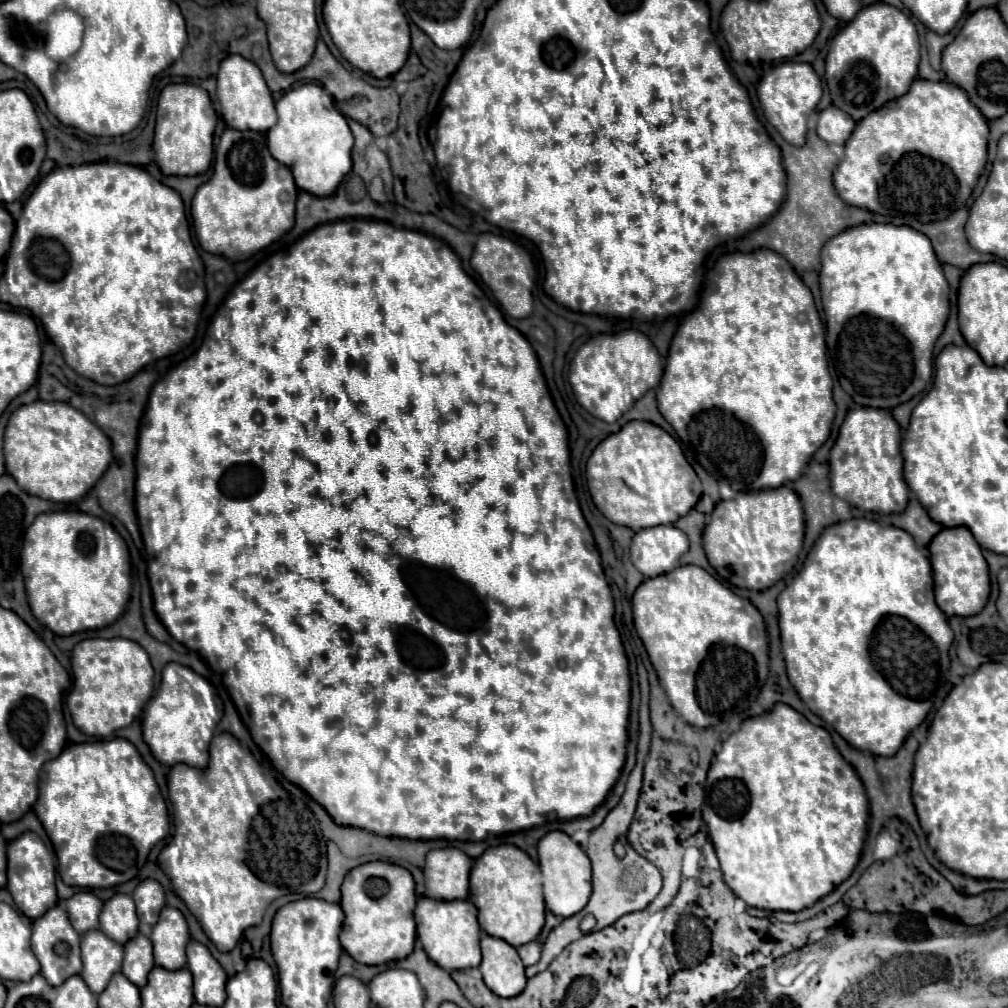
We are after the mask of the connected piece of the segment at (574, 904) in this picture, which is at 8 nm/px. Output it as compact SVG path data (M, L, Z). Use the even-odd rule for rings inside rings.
M550 832L538 842L540 870L544 878L544 900L546 908L554 916L570 918L584 910L592 896L592 868L586 852L564 832Z

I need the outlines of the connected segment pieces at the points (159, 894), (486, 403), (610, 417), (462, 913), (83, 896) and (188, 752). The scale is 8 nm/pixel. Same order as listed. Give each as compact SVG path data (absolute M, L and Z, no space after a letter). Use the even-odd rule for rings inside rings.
M144 880L136 886L132 898L136 902L136 912L138 912L140 922L154 926L160 910L166 904L164 888L156 880Z
M346 218L346 220L336 220L336 222L328 222L328 224L320 224L320 226L316 226L316 228L314 228L314 230L310 230L310 232L308 232L308 234L306 234L306 236L304 236L304 238L302 238L302 240L297 240L297 241L296 241L296 244L292 244L292 245L291 245L291 246L290 246L290 247L289 247L289 250L288 250L288 251L287 251L287 252L286 252L286 254L274 254L274 256L272 256L272 258L270 258L270 260L266 260L266 262L262 262L262 264L259 264L259 265L258 265L258 266L257 266L257 267L255 267L255 268L254 268L254 272L250 272L250 274L248 274L248 276L246 276L246 278L244 278L244 280L240 280L240 282L238 282L238 284L236 284L236 286L234 286L234 288L232 288L232 292L230 292L230 294L228 294L228 298L226 298L226 302L224 302L224 306L222 306L222 310L220 310L220 312L218 312L218 315L217 315L217 316L216 316L216 317L214 317L214 319L213 319L213 321L212 321L212 326L210 326L210 330L208 330L208 338L206 338L206 342L204 342L204 344L202 344L202 348L200 348L200 350L198 350L198 352L196 352L196 354L194 354L194 356L190 356L190 358L188 358L188 360L184 360L184 362L180 362L180 363L178 363L178 364L177 364L177 365L175 365L175 366L174 366L174 367L173 367L173 368L171 368L171 369L170 369L170 370L169 370L169 371L168 371L168 373L167 373L167 374L166 374L166 375L165 375L165 376L164 376L164 377L163 377L163 378L162 378L162 379L161 379L161 380L159 380L159 381L158 381L158 382L156 382L156 384L154 384L154 388L152 388L152 392L150 392L150 398L148 398L148 406L146 406L146 412L144 412L144 418L142 418L142 424L140 424L140 438L138 438L138 454L136 454L136 494L134 494L134 506L136 506L136 514L138 514L138 526L140 526L140 532L142 532L142 540L144 540L144 546L146 546L146 554L148 554L148 578L150 578L150 586L152 586L152 596L154 596L154 608L156 608L156 612L157 612L157 614L158 614L158 616L159 616L159 617L160 617L160 619L161 619L161 621L162 621L162 624L164 624L164 626L166 626L166 628L168 628L168 632L170 632L170 634L172 634L172 636L174 636L174 638L176 638L176 640L178 640L178 642L182 642L182 644L184 644L184 646L186 646L186 648L192 648L192 650L194 650L194 652L198 652L198 654L200 654L200 656L202 656L202 658L204 658L204 660L206 660L206 662L208 662L208 663L209 663L209 665L210 665L210 666L211 666L211 667L212 667L212 670L214 670L214 672L218 672L218 674L220 674L220 676L222 676L222 678L224 678L224 684L226 684L226 686L228 686L228 692L229 692L229 693L230 693L230 696L231 696L231 697L232 697L232 700L233 700L233 702L234 702L234 704L235 704L235 706L236 706L236 708L237 708L237 710L238 710L238 712L239 712L239 714L240 714L240 716L241 716L241 719L242 719L242 720L244 720L244 724L246 724L246 726L248 726L248 730L250 730L250 736L252 736L252 740L254 740L254 742L256 742L256 744L258 744L258 746L260 746L260 750L262 750L262 748L264 748L264 754L266 754L266 756L268 756L268 758L270 758L270 760L272 760L272 764L274 764L274 768L276 768L276 770L280 770L280 772L282 772L282 774L284 774L284 778L286 778L286 780L290 780L290 782L292 782L292 784L296 784L296 786L300 786L300 788L302 788L302 790L306 790L306 792L308 792L308 794L310 794L310 796L312 796L312 798L314 798L314 800L316 800L316 802L318 802L318 804L320 804L320 806L324 806L324 808L326 808L326 812L328 812L328 814L330 814L330 816L332 816L332 818L334 818L334 822L336 822L336 824L342 824L342 826L356 826L356 828L362 828L362 830L368 830L368 832L372 832L372 834L378 834L378 836L388 836L388 838L406 838L406 840L434 840L434 838L446 838L446 840L472 840L472 842L478 842L478 840L484 840L484 838L486 838L486 836L492 836L492 834L494 834L494 836L498 836L498 834L508 834L508 832L520 832L520 830L530 830L530 828L534 828L534 826L542 826L542 824L546 824L546 822L552 822L552 820L556 820L556 818L560 818L560 820L574 820L574 818L584 818L584 816L590 816L590 814L592 814L592 812L594 812L594 810L596 810L596 808L598 808L598 806L600 806L600 804L602 804L602 802L604 802L604 800L606 800L606 796L608 796L608 792L610 792L610 790L612 790L612 786L614 786L614 782L616 782L616 780L618 780L618 776L620 776L620 770L622 770L622 766L624 766L624 762L626 762L626 742L628 742L628 714L630 714L630 674L628 674L628 660L626 660L626 654L624 654L624 646L622 646L622 640L620 640L620 632L618 632L618 628L616 628L616 624L614 624L614 600L612 600L612 592L610 592L610 586L608 586L608 582L606 582L606 576L604 576L604 568L602 568L602 564L600 564L600 552L598 552L598 548L596 548L596 542L594 542L594 536L592 536L592 532L590 532L590 528L588 528L588 524L586 524L586 520L584 520L584 516L582 516L582 510L580 510L580 504L578 504L578 498L576 498L576 492L574 492L574 482L572 482L572 474L570 474L570 450L568 450L568 430L566 430L566 426L564 426L564 422L562 422L562 418L560 418L560 414L556 414L556 406L552 406L552 398L550 398L550 394L548 394L548 388L546 388L546 380L544 380L544 376L542 376L542 370L540 370L540 364L538 364L538 358L536 358L536 352L534 352L534 350L532 350L532 346L530 346L530 342L528 342L528 340L526 340L526 338L524 338L524 336L522 336L522 334L520 334L520 332L518 332L518 330L516 330L516 328L512 328L512 326L508 326L508 324L506 324L506 320L504 320L504 316L502 316L502 314L500 314L500 312L498 312L498 310L496 310L496 306L494 306L494 304L492 304L492 302L490 302L490 300L488 300L488 298L486 298L486 295L485 295L485 294L484 294L484 292L482 292L482 290L480 290L480 286L478 286L478 284L476 284L476 282L475 282L475 281L474 281L474 280L473 280L473 279L472 279L472 277L470 277L470 276L469 276L469 275L468 275L468 274L467 274L467 273L466 273L466 272L465 272L465 271L464 271L464 269L463 269L463 267L462 267L462 263L461 263L461 260L458 260L458 256L456 256L456 254L454 254L454 250L452 250L452 248L450 248L450 246L448 246L448 244L446 244L446 242L442 242L442 240L440 240L440 238L436 238L436 244L434 244L434 236L430 236L430 234L424 234L424 232L420 232L420 230L408 230L408 228L396 228L396 226L392 226L392 224L388 224L388 222L380 222L380 220L370 220L370 218L364 218L364 220L362 220L362 218L360 218L360 220L358 220L358 218L356 218L356 224L354 224L354 220L352 220L352 218ZM240 610L244 610L244 626L248 626L248 630L240 630ZM228 672L230 672L230 674L232 674L232 680L228 680L228 682L226 682L226 674L228 674Z
M624 330L614 336L598 334L576 352L570 364L570 384L578 404L604 422L616 422L640 396L658 386L660 378L662 362L658 350L638 330Z
M420 898L414 916L418 938L432 962L444 966L444 970L468 970L480 964L480 926L472 902L436 902L432 898Z
M78 892L70 900L66 900L66 910L68 910L70 922L78 934L98 928L100 906L102 906L102 902L90 892Z
M166 664L162 670L162 684L144 710L142 736L150 746L152 756L166 766L184 762L188 766L208 766L208 744L221 719L223 706L215 687L192 668L182 664Z

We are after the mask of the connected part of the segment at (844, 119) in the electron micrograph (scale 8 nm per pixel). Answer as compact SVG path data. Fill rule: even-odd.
M830 106L820 112L816 132L828 144L844 144L850 138L854 126L856 122L850 114L844 114L840 108Z

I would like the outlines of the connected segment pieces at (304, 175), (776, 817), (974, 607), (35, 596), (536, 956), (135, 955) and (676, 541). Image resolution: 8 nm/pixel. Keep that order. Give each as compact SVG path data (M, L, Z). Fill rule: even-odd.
M302 84L288 90L278 102L278 124L268 130L270 154L284 162L296 180L296 186L312 196L324 198L336 192L342 178L352 170L354 136L346 118L336 110L334 98L318 84Z
M776 704L768 714L748 718L742 722L740 730L734 732L724 744L722 750L714 756L714 762L708 770L706 778L706 802L704 802L704 824L708 826L708 836L714 844L716 856L720 860L720 868L724 872L724 882L732 888L732 892L742 898L748 906L764 908L764 910L786 910L786 912L800 912L810 908L814 902L830 894L838 884L842 884L854 870L860 860L862 844L866 838L866 822L868 822L868 798L862 780L854 772L854 768L840 756L834 748L830 734L810 724L800 712L786 704Z
M942 528L930 542L932 570L934 570L934 594L936 604L946 616L972 616L978 614L990 596L988 564L968 528ZM940 558L940 560L938 560Z
M78 510L36 516L36 522L24 534L20 570L32 614L58 636L110 626L130 598L126 542L108 522Z
M528 942L528 944L518 948L518 954L520 954L524 966L532 966L540 960L540 944L538 942Z
M138 934L128 944L124 944L124 966L122 974L134 984L144 986L148 982L148 970L152 970L154 958L152 958L152 944L150 938L144 934Z
M672 524L644 528L632 540L630 558L646 578L656 578L674 570L688 546L688 536Z

